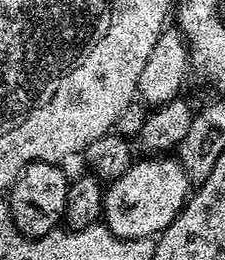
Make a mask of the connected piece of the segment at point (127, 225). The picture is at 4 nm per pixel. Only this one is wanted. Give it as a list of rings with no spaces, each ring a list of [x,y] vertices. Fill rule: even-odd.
[[[144,156],[133,161],[131,168],[122,172],[118,180],[107,183],[104,192],[103,225],[107,226],[114,236],[126,240],[138,240],[139,238],[155,239],[170,223],[180,215],[185,202],[190,197],[190,175],[182,168],[179,157],[176,156]]]

